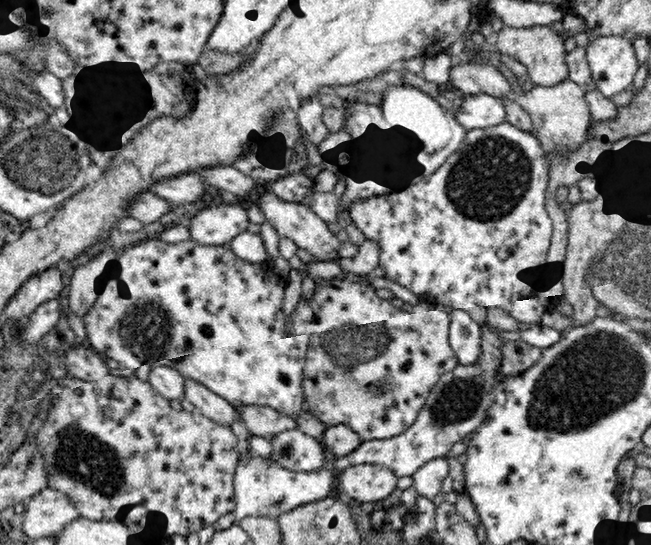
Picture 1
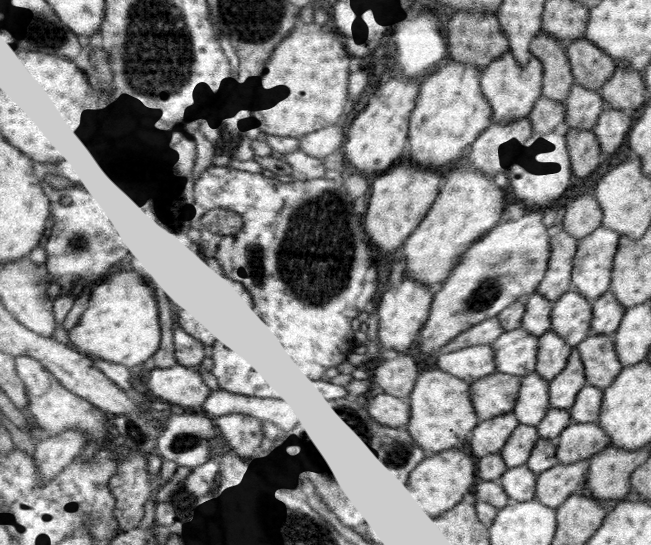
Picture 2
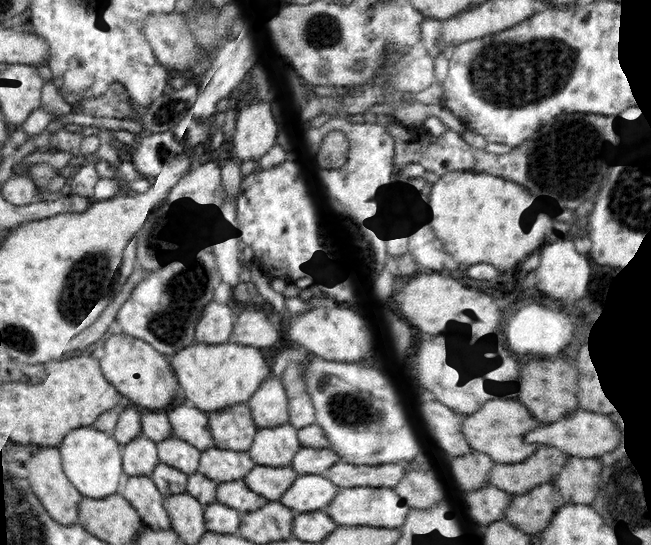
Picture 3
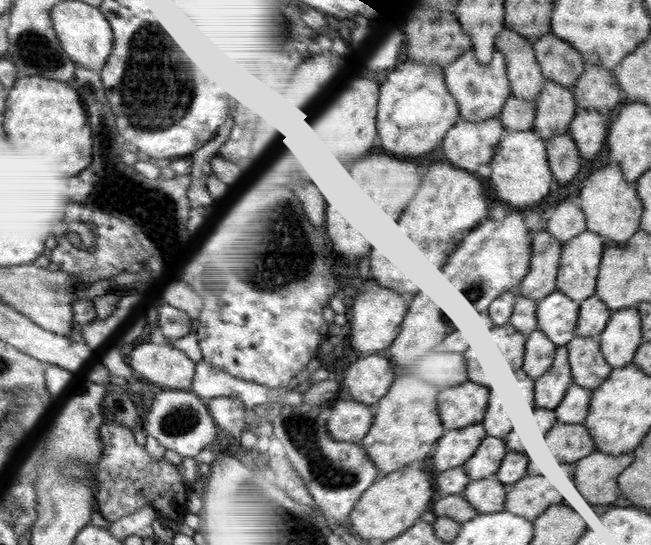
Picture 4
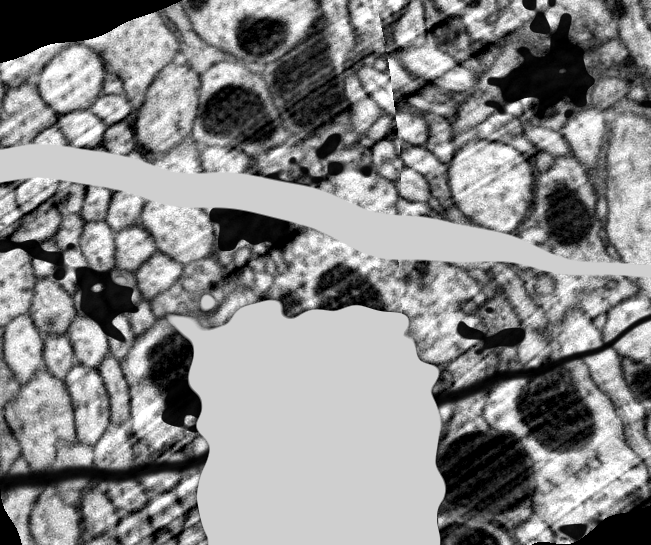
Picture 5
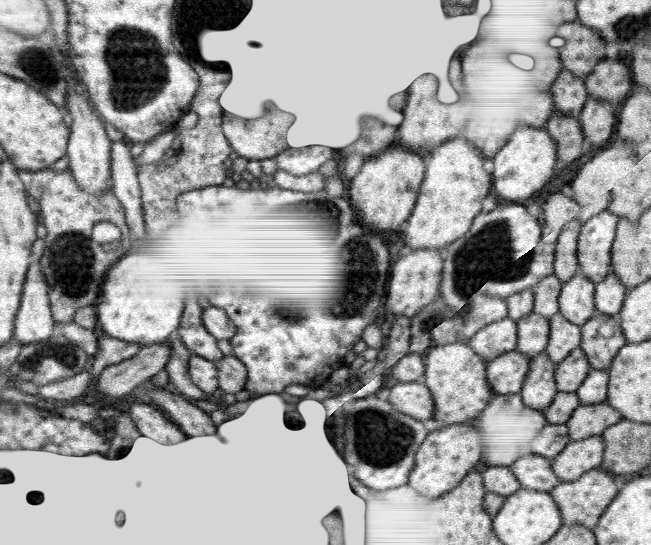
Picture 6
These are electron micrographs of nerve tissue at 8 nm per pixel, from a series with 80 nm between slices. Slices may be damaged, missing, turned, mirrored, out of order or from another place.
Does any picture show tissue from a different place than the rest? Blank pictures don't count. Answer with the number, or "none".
1

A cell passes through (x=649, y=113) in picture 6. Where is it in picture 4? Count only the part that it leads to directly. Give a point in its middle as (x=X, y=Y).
(x=638, y=140)

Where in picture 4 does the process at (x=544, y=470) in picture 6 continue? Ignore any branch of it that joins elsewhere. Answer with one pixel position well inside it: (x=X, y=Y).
(x=488, y=496)

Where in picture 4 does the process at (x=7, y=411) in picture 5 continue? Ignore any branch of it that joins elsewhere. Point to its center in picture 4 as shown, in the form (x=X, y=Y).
(x=630, y=274)

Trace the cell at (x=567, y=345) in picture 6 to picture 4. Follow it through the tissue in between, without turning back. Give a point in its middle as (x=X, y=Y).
(x=540, y=357)

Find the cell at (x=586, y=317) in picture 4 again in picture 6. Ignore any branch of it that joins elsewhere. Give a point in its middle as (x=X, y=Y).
(x=610, y=294)

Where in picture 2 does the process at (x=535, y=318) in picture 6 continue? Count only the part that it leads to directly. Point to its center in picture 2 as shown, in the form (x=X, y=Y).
(x=517, y=352)

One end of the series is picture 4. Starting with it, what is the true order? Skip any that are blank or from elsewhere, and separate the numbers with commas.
4, 2, 3, 5, 6

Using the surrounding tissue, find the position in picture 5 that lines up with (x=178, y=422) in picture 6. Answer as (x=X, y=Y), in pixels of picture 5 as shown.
(x=415, y=76)

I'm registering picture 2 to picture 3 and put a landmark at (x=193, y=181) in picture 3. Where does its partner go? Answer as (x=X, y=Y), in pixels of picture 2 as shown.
(x=227, y=436)

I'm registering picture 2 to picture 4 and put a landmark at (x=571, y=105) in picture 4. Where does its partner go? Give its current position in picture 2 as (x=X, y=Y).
(x=595, y=113)

